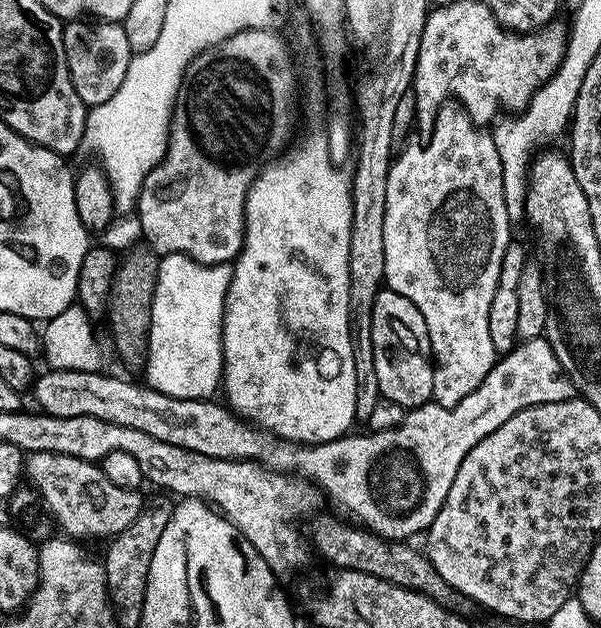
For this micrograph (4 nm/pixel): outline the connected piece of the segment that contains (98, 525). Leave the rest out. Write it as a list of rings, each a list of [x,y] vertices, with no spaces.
[[[48,451],[30,452],[24,460],[24,474],[30,480],[36,494],[40,495],[44,507],[64,530],[74,539],[119,535],[137,519],[145,506],[145,495],[140,488],[133,490],[113,485],[102,466],[92,460],[55,454]]]

